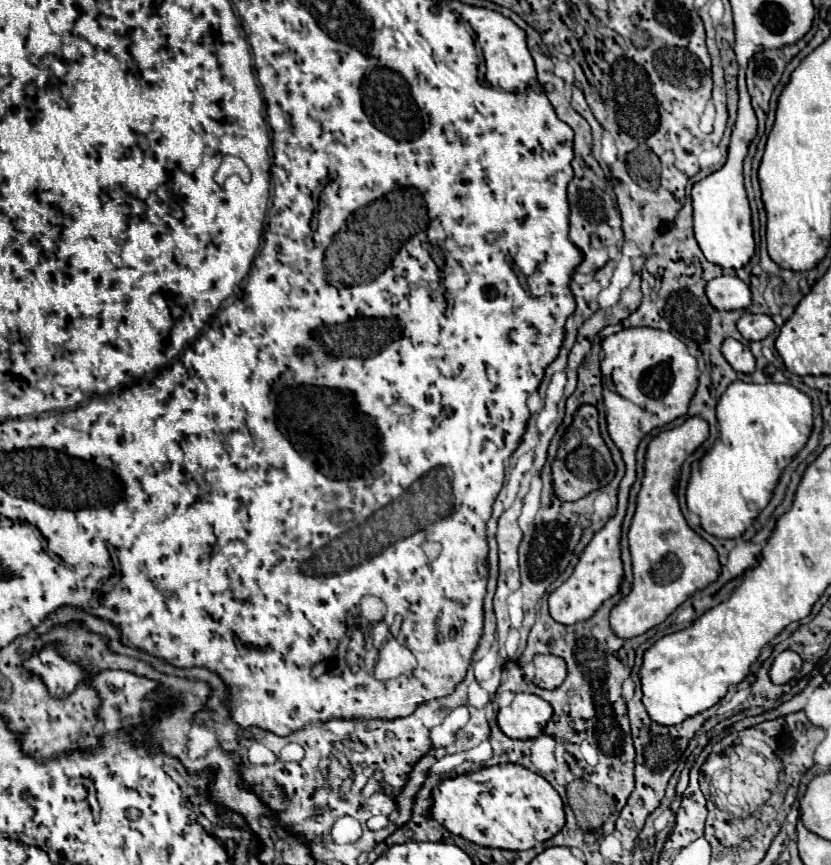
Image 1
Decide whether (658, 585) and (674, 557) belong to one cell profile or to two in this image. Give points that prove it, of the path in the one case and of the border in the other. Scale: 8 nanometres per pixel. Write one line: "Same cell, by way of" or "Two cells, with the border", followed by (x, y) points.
Same cell, by way of (663, 571)

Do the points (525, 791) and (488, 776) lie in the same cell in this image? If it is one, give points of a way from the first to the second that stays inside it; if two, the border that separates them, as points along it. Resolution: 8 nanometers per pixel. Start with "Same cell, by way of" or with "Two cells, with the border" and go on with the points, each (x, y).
Same cell, by way of (518, 783), (504, 783), (489, 774)

